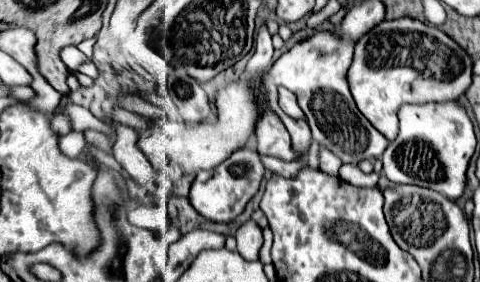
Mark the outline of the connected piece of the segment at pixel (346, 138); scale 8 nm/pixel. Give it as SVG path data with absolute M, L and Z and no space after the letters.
M329 32L315 34L305 42L295 44L289 52L281 54L269 72L263 76L263 88L267 92L269 106L281 116L281 108L277 106L277 86L289 88L297 100L301 110L307 116L307 122L311 128L323 128L325 130L311 130L313 140L331 150L341 162L359 164L363 160L377 160L385 148L387 140L383 134L379 134L371 122L357 110L353 96L349 92L347 82L347 70L353 60L353 42L341 40Z

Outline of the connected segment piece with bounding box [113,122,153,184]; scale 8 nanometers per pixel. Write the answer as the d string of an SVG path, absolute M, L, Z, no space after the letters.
M113 124L115 134L117 134L117 142L113 146L113 156L115 160L127 170L127 174L137 182L137 184L145 184L147 180L153 178L153 168L147 160L147 156L139 150L137 146L137 138L139 134L123 124Z

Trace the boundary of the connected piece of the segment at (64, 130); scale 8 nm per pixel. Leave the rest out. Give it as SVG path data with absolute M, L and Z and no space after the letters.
M63 112L55 114L55 116L53 116L53 130L55 130L57 134L61 134L61 136L69 134L69 132L71 132L71 120L69 120L69 116L65 116Z

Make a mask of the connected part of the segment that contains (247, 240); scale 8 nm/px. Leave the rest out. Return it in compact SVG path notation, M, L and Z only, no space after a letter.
M249 220L245 222L237 234L237 252L245 258L245 260L259 260L259 248L263 244L263 236L261 236L261 228Z

